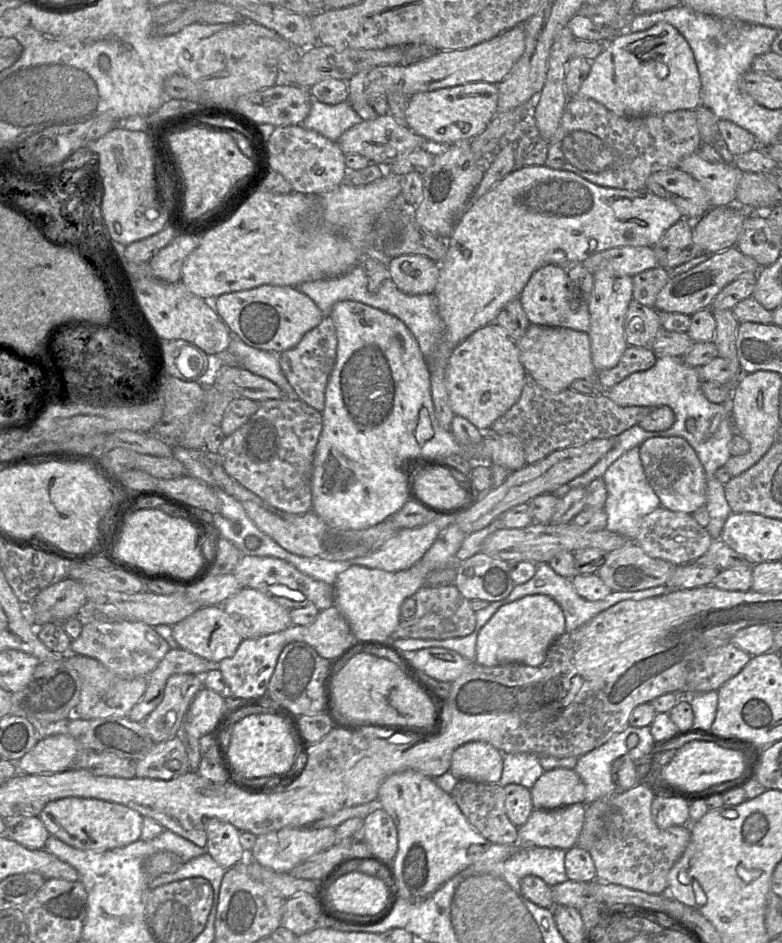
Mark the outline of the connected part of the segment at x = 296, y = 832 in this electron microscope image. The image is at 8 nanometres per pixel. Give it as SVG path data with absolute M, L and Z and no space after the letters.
M332 827L282 828L256 837L255 844L246 859L252 859L276 872L289 873L309 857L318 854L336 843L336 830Z

